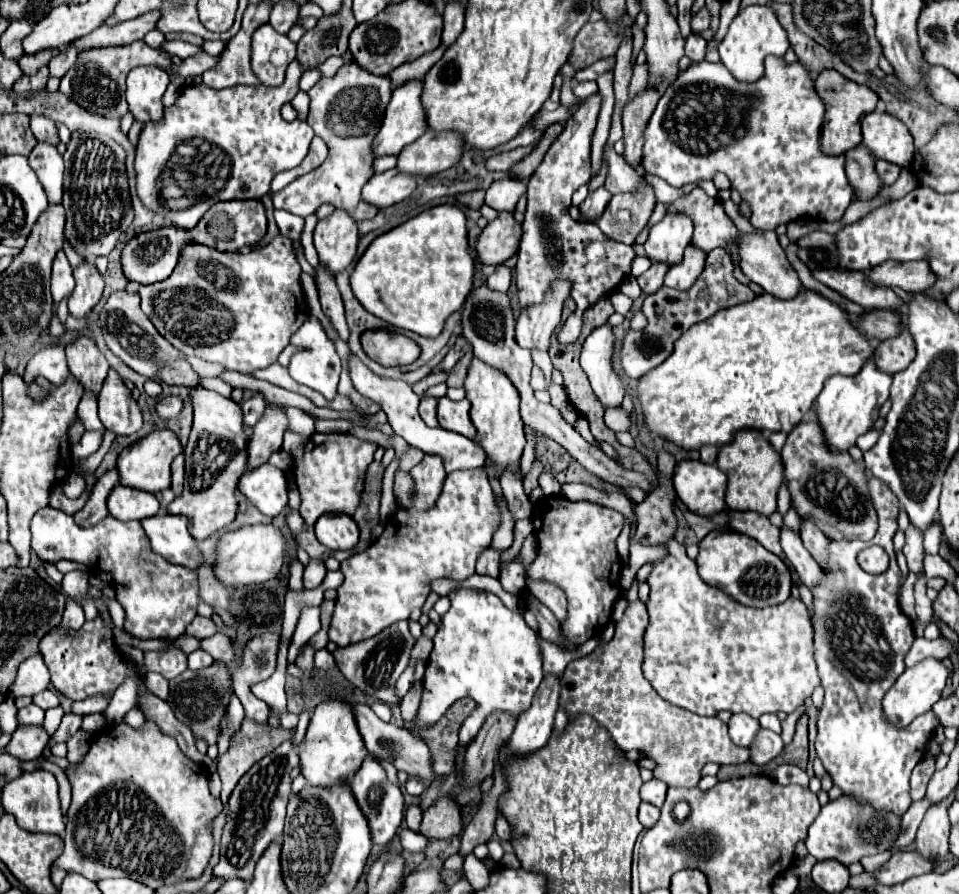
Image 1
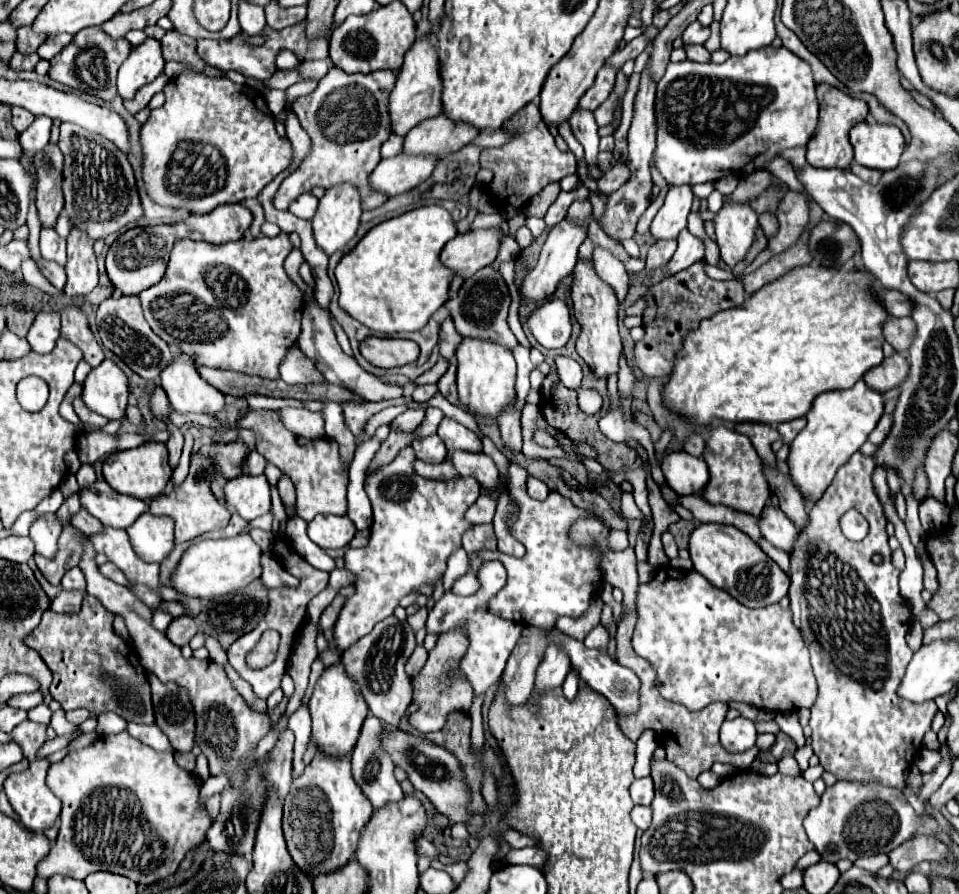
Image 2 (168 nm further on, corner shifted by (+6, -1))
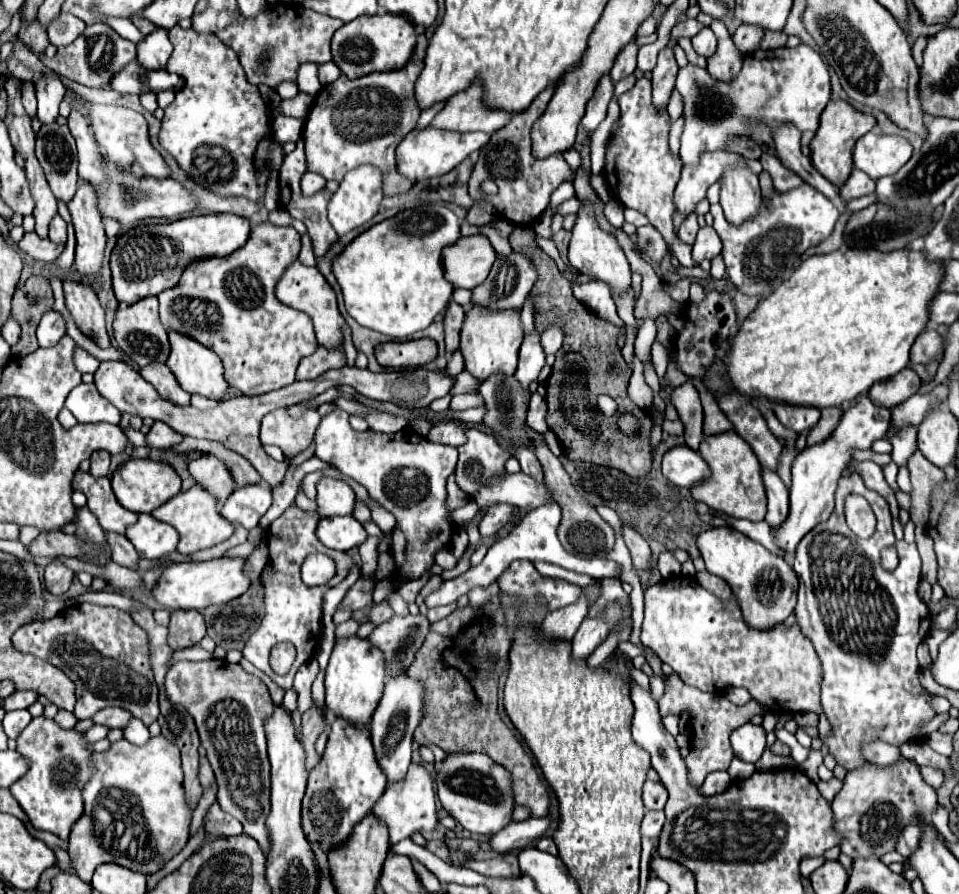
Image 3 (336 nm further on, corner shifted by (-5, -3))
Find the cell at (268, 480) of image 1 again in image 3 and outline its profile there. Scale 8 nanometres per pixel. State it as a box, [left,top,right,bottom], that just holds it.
[221,485,271,531]

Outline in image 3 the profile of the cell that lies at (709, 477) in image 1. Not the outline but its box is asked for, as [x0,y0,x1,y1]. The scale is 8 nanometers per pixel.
[663,445,711,487]

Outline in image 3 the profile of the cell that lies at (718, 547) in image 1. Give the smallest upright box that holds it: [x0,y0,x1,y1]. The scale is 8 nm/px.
[697,527,797,631]

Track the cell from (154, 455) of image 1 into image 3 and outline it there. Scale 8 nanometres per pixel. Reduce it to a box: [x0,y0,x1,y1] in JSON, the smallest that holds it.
[111,459,181,513]

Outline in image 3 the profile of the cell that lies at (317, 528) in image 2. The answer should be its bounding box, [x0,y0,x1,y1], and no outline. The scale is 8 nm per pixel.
[317,515,367,551]

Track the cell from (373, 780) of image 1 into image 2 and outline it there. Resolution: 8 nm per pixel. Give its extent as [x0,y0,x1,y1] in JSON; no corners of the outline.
[352,715,404,809]

